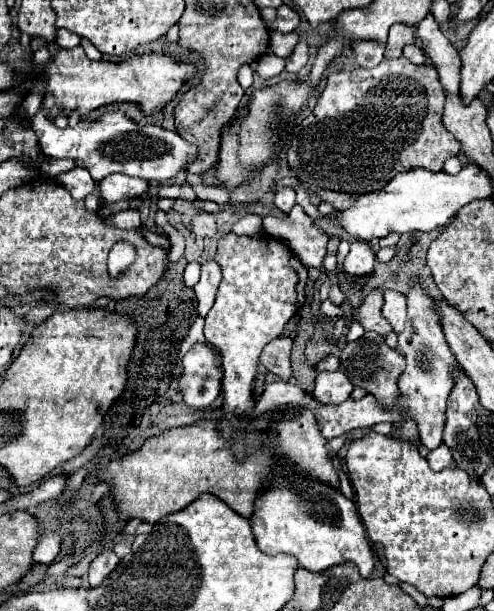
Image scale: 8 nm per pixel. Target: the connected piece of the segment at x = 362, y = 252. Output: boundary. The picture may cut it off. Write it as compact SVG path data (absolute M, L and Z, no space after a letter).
M351 242L351 250L343 266L345 272L351 276L371 276L375 266L375 252L369 242Z

